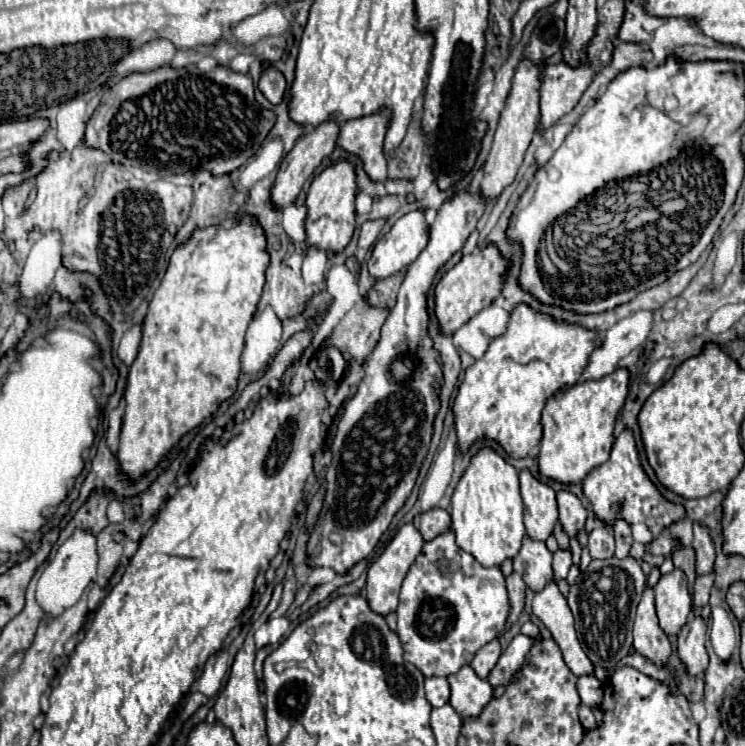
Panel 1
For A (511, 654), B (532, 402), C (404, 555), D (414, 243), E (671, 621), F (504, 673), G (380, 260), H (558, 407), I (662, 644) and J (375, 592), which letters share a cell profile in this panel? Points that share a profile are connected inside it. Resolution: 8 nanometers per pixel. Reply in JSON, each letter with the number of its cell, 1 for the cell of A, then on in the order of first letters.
{"A":1,"B":2,"C":3,"D":4,"E":5,"F":1,"G":4,"H":6,"I":7,"J":3}

